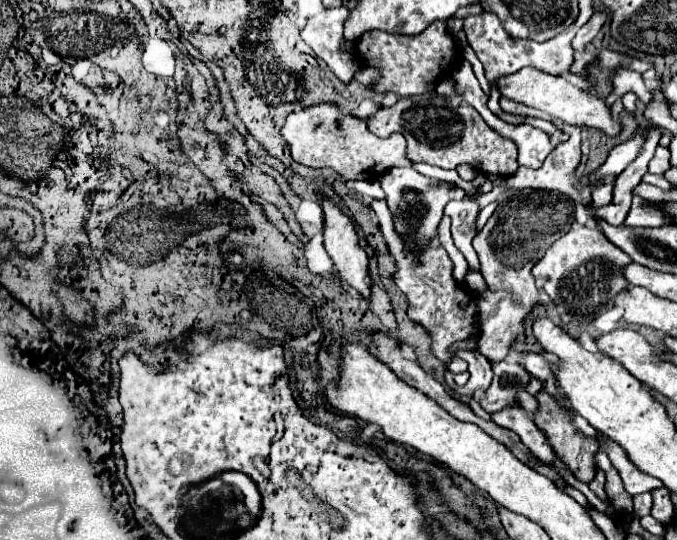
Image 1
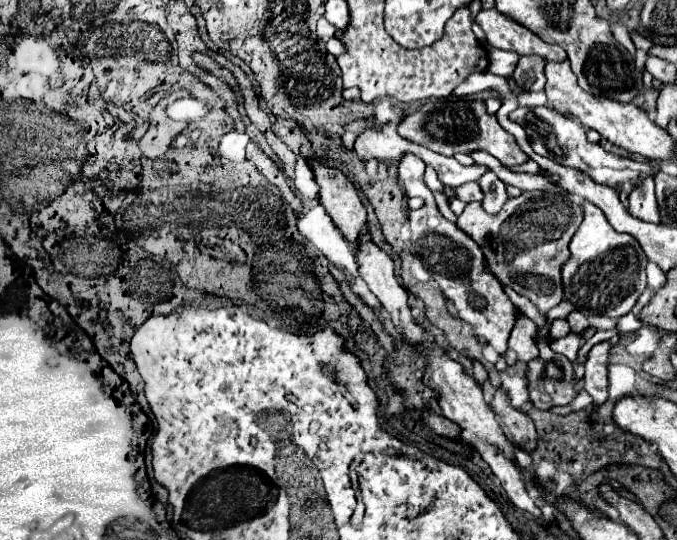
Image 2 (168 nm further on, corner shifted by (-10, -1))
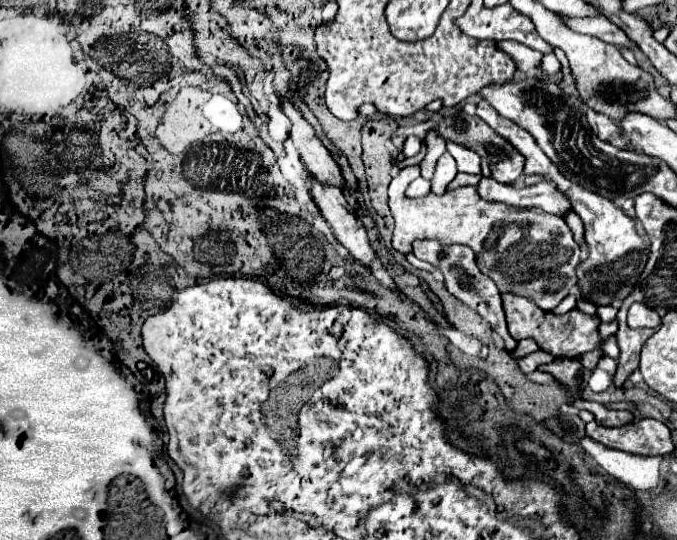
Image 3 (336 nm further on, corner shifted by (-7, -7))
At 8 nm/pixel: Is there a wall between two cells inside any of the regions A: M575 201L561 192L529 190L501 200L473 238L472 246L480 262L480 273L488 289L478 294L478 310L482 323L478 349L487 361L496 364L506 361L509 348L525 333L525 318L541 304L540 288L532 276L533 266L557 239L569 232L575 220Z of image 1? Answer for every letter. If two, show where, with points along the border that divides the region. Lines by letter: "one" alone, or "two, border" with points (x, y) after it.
A: one

